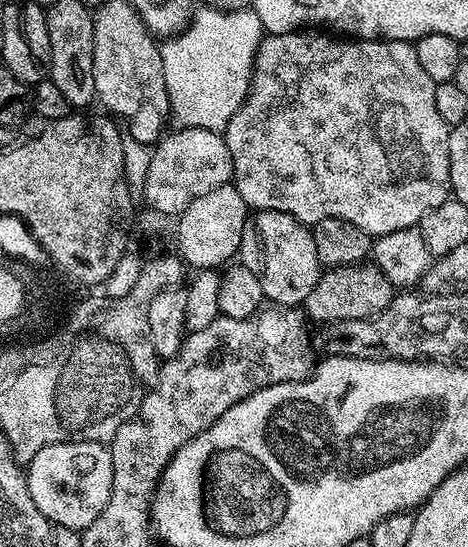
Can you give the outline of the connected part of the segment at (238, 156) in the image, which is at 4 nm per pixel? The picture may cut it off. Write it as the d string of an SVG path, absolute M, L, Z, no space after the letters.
M294 32L262 37L253 61L253 78L249 82L249 94L235 112L235 116L231 116L223 131L225 143L231 152L232 185L236 186L239 196L243 196L246 207L254 211L283 212L306 224L338 218L355 224L355 228L371 236L399 232L399 228L408 226L416 227L428 210L446 202L451 194L449 184L451 127L445 123L443 116L439 116L439 107L435 105L436 87L437 83L433 82L431 76L427 76L426 70L419 65L419 56L415 56L412 41L342 40L325 32Z

